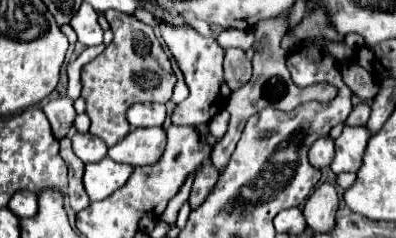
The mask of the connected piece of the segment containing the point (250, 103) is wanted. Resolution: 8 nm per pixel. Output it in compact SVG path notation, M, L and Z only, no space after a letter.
M275 18L275 20L267 20L267 22L259 22L259 26L255 26L253 34L255 34L255 44L253 44L253 50L255 50L255 56L253 56L253 76L251 80L239 88L237 92L233 92L227 100L227 106L225 110L231 114L231 122L229 122L229 130L227 134L221 138L219 146L215 146L213 150L213 156L211 156L211 162L215 162L215 166L219 166L219 170L223 170L223 166L227 166L239 138L241 138L241 132L245 128L245 122L259 110L267 108L267 106L273 106L277 110L293 110L297 108L299 104L305 104L305 102L311 102L311 100L317 100L317 84L309 86L309 88L299 88L293 84L291 76L289 76L289 70L285 66L285 60L287 60L287 52L281 48L281 38L283 34L287 32L287 18Z

